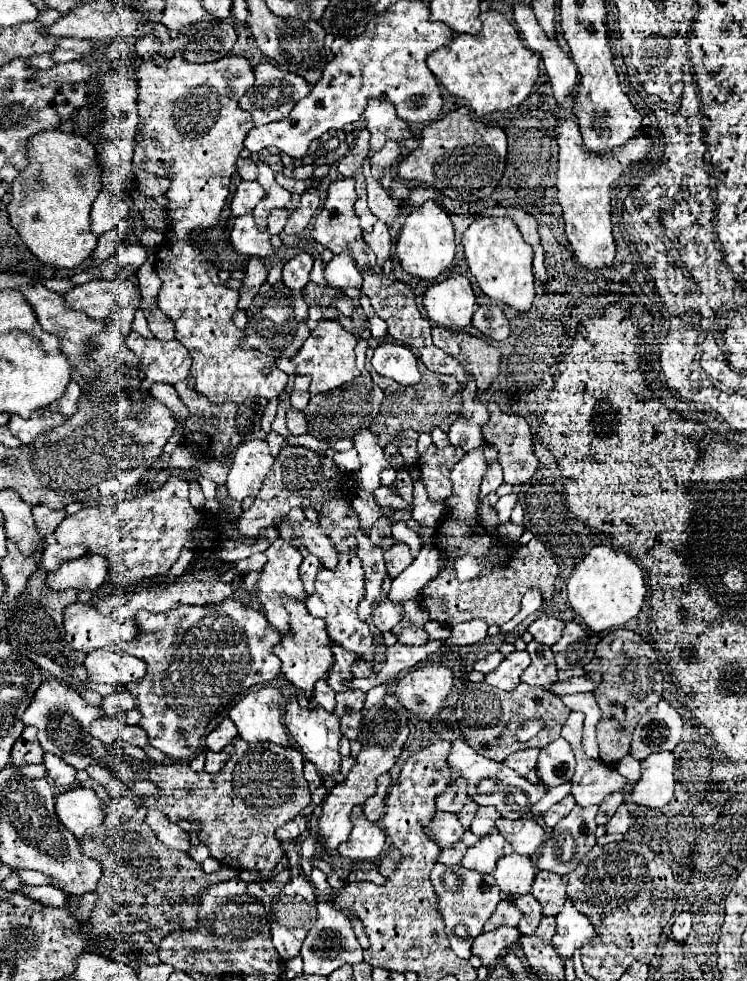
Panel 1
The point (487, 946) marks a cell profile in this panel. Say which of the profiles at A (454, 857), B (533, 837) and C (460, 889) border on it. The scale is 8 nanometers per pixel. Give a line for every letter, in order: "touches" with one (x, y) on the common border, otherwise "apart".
A: apart
B: apart
C: touches (474, 940)

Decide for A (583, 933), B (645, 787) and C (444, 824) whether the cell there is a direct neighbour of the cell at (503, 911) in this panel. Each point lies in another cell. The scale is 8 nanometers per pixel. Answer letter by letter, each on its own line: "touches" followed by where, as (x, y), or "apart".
A: apart
B: apart
C: apart

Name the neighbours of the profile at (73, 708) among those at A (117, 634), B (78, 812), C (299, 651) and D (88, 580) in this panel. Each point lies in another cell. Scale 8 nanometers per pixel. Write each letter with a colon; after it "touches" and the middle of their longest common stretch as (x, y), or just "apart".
A: apart
B: apart
C: apart
D: apart

